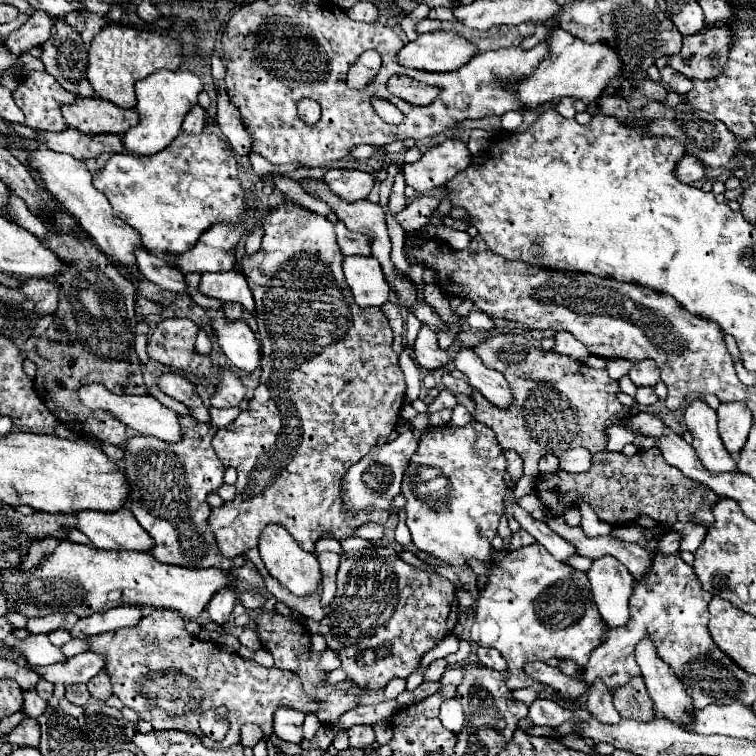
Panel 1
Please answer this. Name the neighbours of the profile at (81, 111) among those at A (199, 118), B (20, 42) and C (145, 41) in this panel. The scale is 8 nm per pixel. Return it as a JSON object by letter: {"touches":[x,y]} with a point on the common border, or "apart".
{"A":"apart","B":"apart","C":{"touches":[114,103]}}

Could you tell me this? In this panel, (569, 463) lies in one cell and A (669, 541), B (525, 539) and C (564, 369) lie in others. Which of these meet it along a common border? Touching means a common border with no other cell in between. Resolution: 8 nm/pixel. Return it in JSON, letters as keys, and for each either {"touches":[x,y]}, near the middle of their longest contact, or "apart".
{"A":"apart","B":"apart","C":{"touches":[575,447]}}

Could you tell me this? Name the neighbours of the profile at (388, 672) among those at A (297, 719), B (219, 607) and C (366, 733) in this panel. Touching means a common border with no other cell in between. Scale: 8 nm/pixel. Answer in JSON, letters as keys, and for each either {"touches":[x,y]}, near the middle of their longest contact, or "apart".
{"A":"apart","B":"apart","C":"apart"}

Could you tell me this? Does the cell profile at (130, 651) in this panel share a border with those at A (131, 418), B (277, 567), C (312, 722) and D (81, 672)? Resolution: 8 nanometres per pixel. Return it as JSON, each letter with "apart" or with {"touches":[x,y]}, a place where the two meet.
{"A":"apart","B":"apart","C":{"touches":[315,716]},"D":{"touches":[102,653]}}

